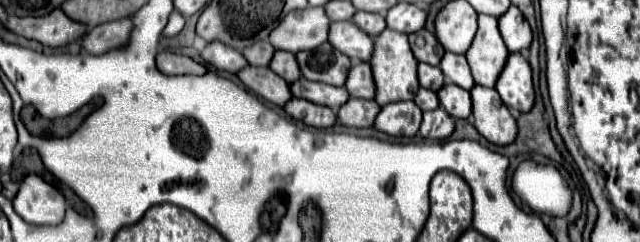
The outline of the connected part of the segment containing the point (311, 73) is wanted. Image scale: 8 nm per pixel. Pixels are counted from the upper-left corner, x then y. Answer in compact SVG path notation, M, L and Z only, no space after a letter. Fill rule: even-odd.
M322 43L312 51L296 53L296 61L302 77L334 87L344 87L346 75L352 65L352 61L344 53L336 51L330 43Z

